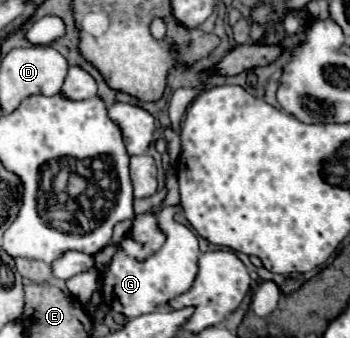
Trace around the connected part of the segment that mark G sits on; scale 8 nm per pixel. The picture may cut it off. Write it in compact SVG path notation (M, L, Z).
M166 207L158 213L158 227L166 231L166 243L154 255L150 255L150 259L138 263L130 247L116 245L110 265L102 271L102 295L106 303L112 307L112 311L132 319L144 313L152 313L160 305L168 305L174 297L186 293L192 287L200 259L198 237L192 229L174 221L176 211L180 211L180 207Z

